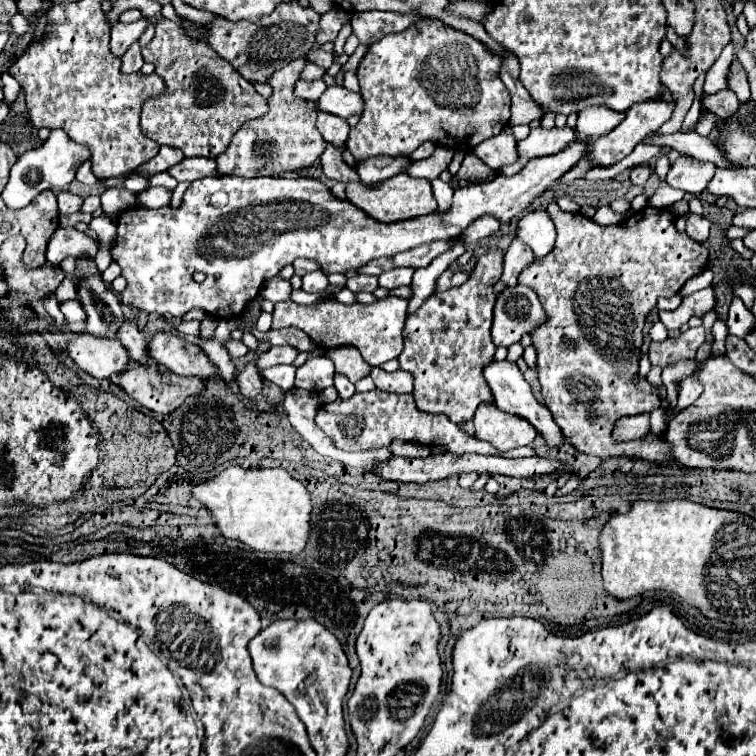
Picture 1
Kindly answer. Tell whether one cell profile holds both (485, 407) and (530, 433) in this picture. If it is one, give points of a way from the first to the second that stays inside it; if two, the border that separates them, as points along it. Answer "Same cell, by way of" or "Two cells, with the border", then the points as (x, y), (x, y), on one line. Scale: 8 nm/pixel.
Same cell, by way of (505, 428)

